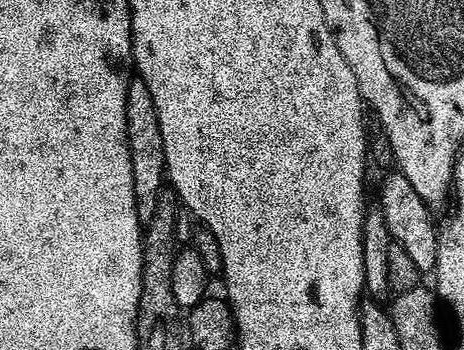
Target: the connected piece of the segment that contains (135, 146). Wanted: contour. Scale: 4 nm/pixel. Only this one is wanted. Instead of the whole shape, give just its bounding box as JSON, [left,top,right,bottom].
[126,78,166,222]

